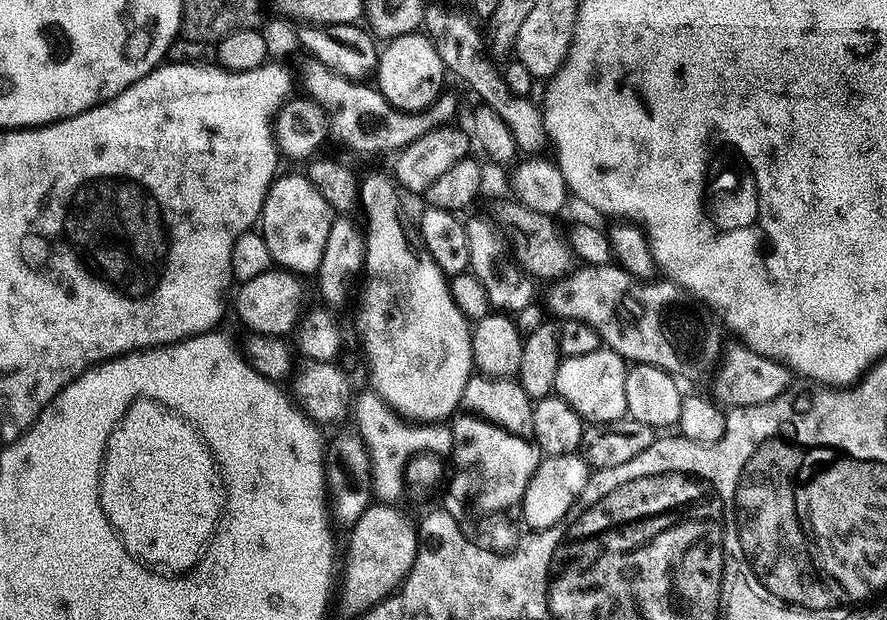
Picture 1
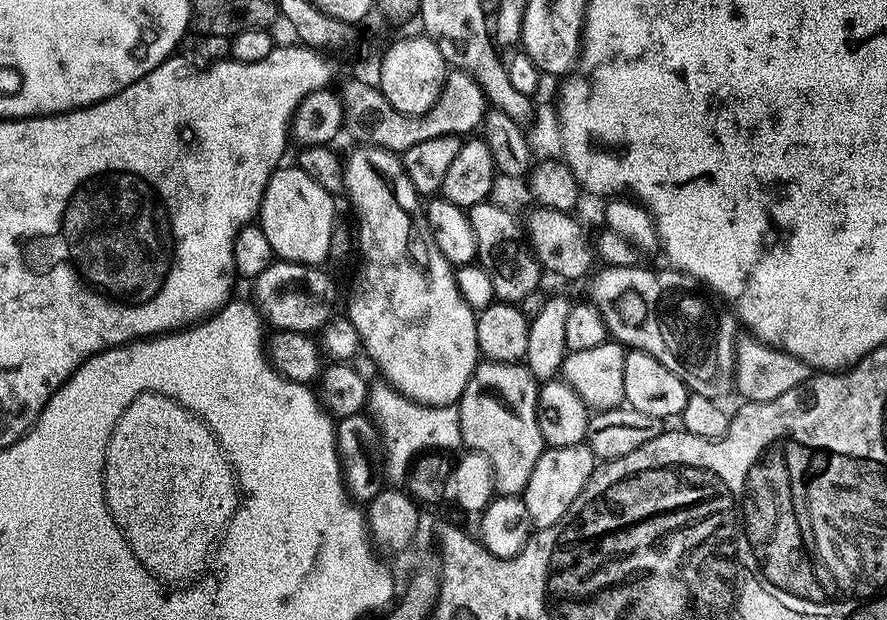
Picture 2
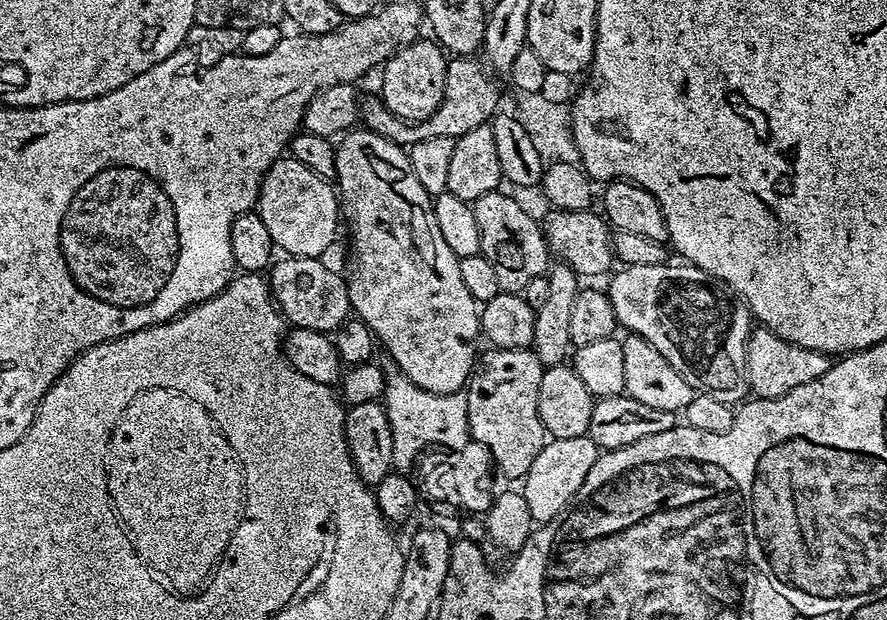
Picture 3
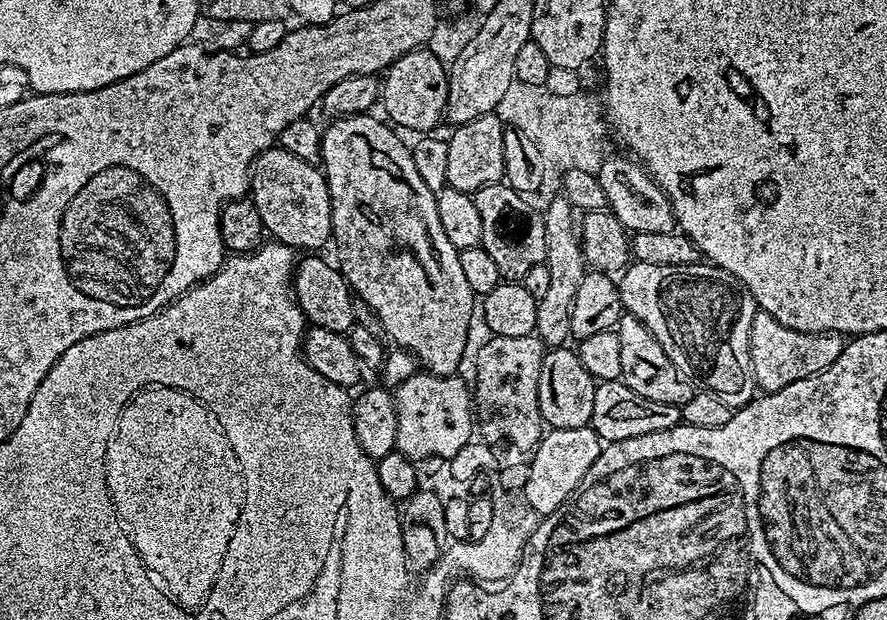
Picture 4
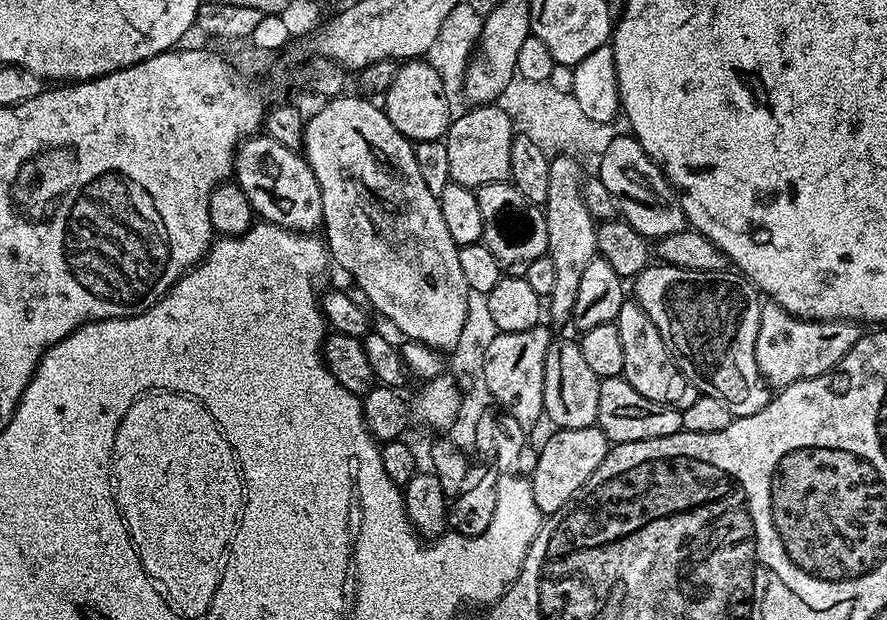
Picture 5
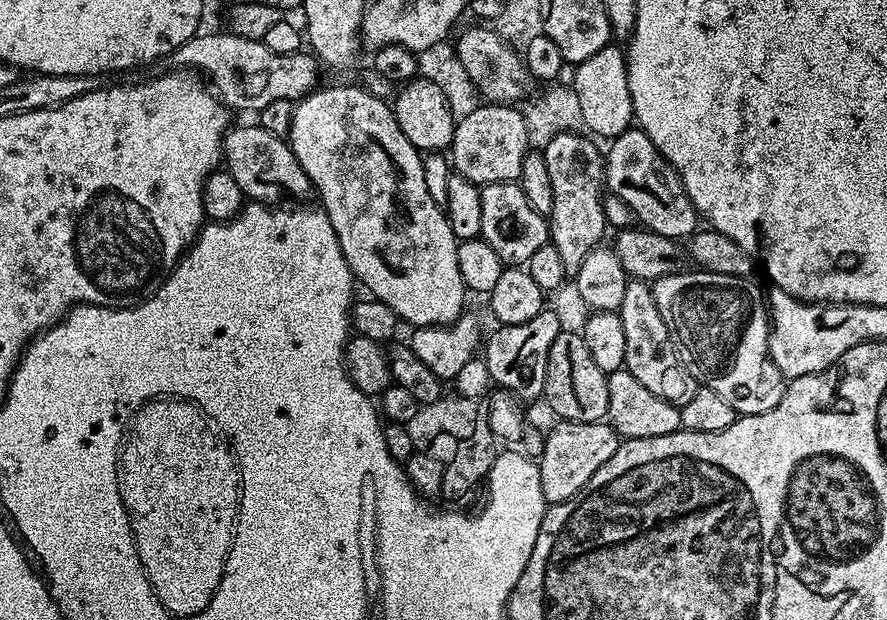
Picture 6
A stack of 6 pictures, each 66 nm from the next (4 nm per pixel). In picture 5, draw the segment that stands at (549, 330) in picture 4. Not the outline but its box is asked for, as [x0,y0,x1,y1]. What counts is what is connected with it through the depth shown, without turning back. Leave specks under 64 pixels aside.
[542,154,598,324]

